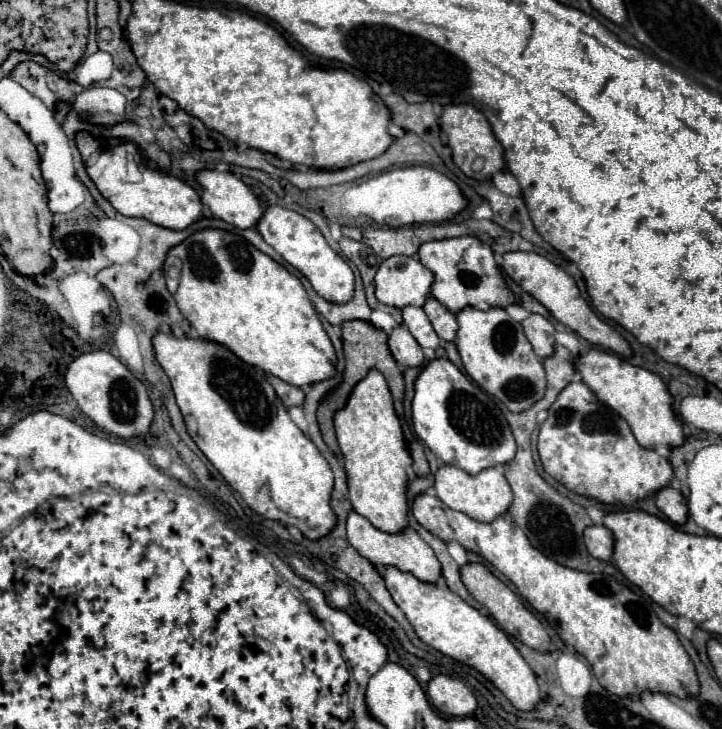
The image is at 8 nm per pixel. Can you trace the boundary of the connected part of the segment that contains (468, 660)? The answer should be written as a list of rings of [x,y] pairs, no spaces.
[[[385,567],[385,571],[381,573],[393,601],[407,615],[409,623],[425,645],[477,669],[519,711],[533,711],[543,701],[537,675],[509,641],[509,637],[489,617],[481,615],[477,609],[467,605],[459,595],[443,585],[421,583],[411,573],[403,573],[395,567]]]

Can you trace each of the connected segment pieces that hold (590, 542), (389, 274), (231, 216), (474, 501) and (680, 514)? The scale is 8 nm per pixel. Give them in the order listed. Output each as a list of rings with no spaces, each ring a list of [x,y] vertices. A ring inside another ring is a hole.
[[[593,525],[585,529],[585,545],[595,559],[609,561],[613,557],[613,531],[603,525]]]
[[[397,255],[385,259],[375,275],[375,295],[389,307],[403,309],[407,305],[423,307],[431,293],[433,273],[415,257]]]
[[[199,171],[197,181],[203,189],[203,205],[221,221],[237,227],[251,229],[263,215],[257,195],[233,173]]]
[[[445,465],[435,473],[435,493],[453,511],[461,511],[481,523],[491,523],[497,517],[503,517],[513,503],[513,491],[505,479],[503,469],[499,469],[499,467],[485,469],[473,477],[459,467]]]
[[[665,487],[665,489],[657,491],[655,493],[655,503],[657,503],[659,511],[665,513],[665,517],[671,523],[683,525],[687,521],[687,501],[677,489]]]

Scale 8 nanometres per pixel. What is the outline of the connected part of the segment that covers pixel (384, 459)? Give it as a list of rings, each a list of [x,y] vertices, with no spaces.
[[[375,369],[359,381],[347,407],[335,413],[335,431],[345,455],[349,499],[353,509],[383,533],[399,533],[407,527],[407,467],[413,463],[399,417],[393,409],[391,391],[383,375]]]

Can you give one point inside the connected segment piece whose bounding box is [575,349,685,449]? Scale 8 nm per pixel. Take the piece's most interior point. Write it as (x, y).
(640, 397)

